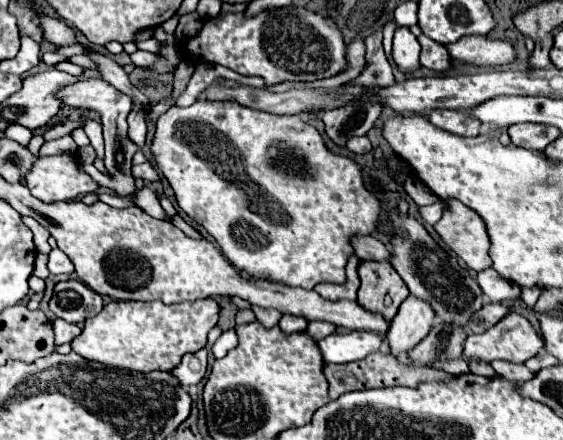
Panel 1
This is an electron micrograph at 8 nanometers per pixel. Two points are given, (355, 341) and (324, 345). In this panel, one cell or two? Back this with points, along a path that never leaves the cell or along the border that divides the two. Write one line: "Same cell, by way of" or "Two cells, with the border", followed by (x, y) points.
Same cell, by way of (352, 344)

